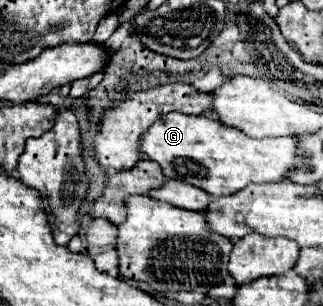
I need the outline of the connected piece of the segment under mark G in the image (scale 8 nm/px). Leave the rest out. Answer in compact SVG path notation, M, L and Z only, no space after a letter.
M173 111L161 115L141 135L139 149L145 157L161 165L167 179L183 179L215 197L221 197L237 193L249 183L273 183L283 179L293 163L297 141L288 136L251 139L239 129L221 125L217 119Z

